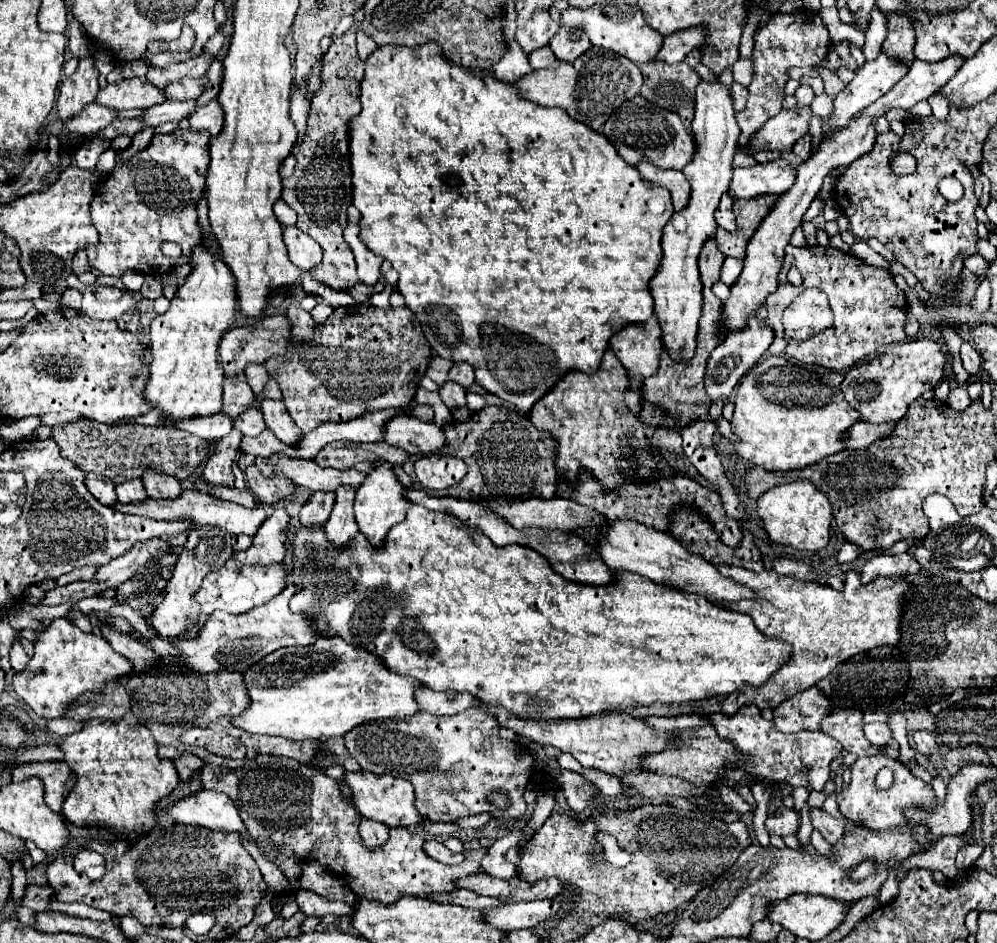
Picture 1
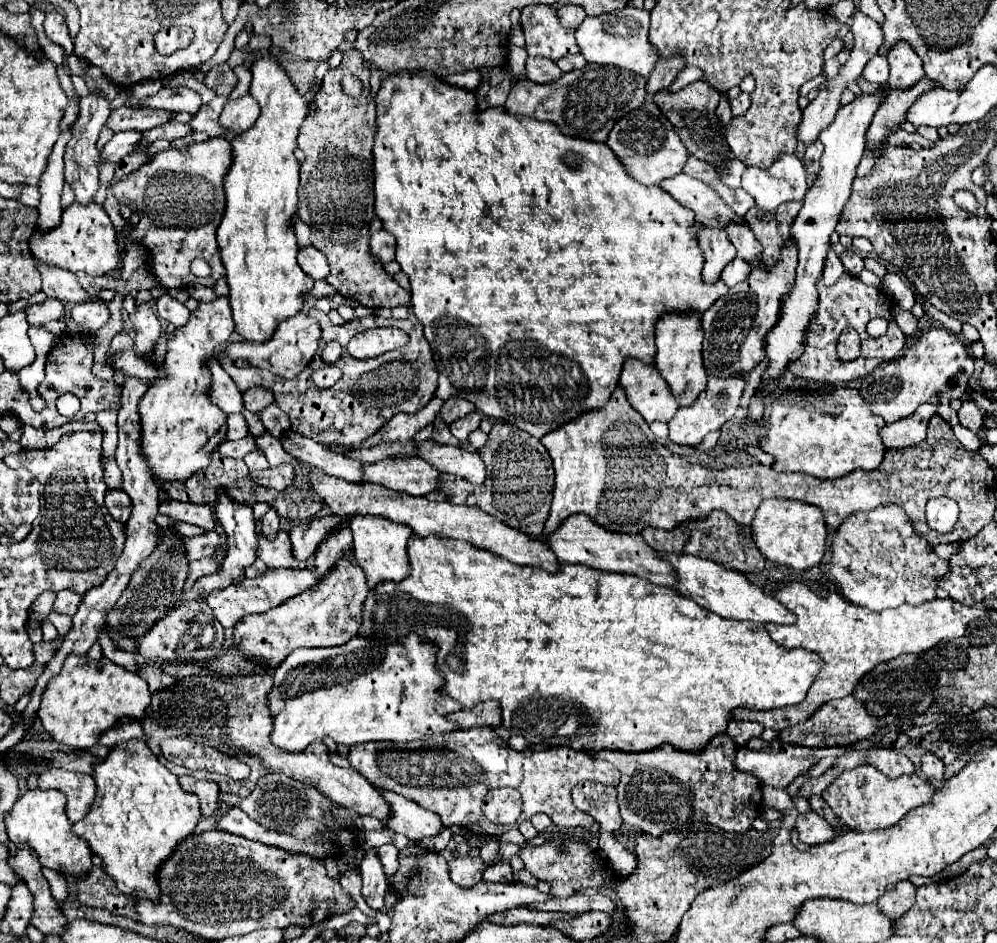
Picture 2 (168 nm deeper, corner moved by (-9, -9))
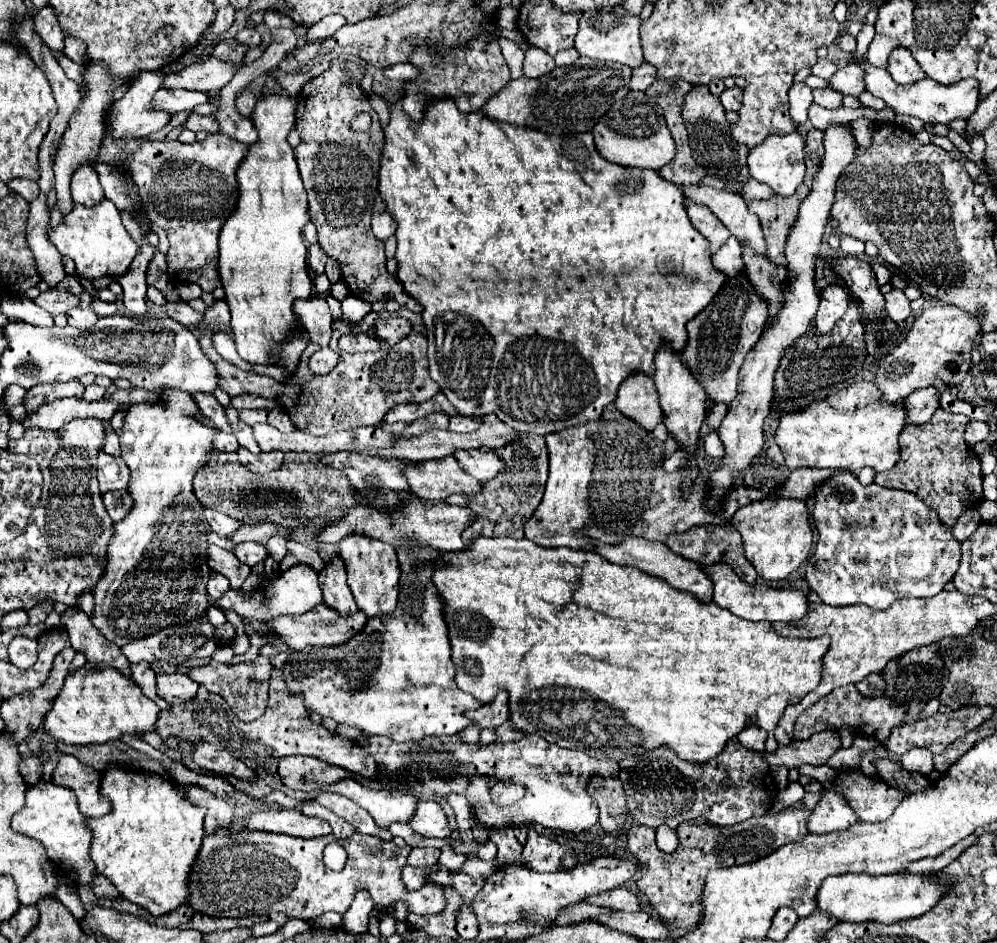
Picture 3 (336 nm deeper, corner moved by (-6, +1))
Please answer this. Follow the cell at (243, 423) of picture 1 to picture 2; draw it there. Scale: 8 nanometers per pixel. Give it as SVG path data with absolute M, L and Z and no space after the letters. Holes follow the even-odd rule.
M247 434L245 438L241 440L235 440L235 442L223 442L219 446L219 452L227 458L243 458L245 454L249 454L251 450L255 450L257 444L255 444L255 436L253 434Z

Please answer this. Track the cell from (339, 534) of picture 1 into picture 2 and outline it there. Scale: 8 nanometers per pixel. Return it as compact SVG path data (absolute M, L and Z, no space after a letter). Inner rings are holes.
M343 558L323 578L319 578L315 588L289 598L289 602L283 602L269 612L239 620L233 630L233 646L241 656L257 660L269 668L277 668L295 648L345 644L359 630L359 614L367 592L367 578L363 576L357 558Z

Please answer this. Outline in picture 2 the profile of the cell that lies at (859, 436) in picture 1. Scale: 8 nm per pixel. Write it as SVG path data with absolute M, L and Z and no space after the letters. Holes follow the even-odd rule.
M921 406L911 418L903 418L903 422L887 424L879 430L885 448L907 448L923 442L927 432L929 418L937 412L937 406Z

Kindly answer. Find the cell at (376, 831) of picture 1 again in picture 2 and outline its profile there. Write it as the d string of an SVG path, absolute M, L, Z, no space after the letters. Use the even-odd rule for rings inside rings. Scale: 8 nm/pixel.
M375 848L367 850L367 854L361 860L359 866L361 878L363 878L363 898L373 910L381 910L385 904L385 892L387 892L387 876L383 870L383 864L379 860L379 854Z

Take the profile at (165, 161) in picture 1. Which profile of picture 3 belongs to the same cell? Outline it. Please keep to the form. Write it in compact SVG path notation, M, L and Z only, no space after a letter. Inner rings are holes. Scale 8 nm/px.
M208 134L206 140L182 144L178 140L112 140L104 138L98 160L126 168L142 198L142 212L168 234L168 274L174 282L194 282L204 292L220 286L218 234L238 204L236 170L248 146L224 134Z

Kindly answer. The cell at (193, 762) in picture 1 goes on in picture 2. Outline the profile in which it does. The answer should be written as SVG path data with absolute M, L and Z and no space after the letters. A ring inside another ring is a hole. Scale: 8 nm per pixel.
M189 774L185 776L179 776L179 784L183 790L187 792L193 792L199 796L201 800L201 814L203 816L211 816L217 808L217 802L219 802L219 786L211 780L197 780Z

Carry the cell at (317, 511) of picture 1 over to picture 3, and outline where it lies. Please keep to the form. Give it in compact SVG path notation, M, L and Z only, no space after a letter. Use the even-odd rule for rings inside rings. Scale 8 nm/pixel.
M332 558L330 564L318 576L320 588L324 592L324 604L336 610L340 616L352 616L352 612L356 612L358 608L346 584L346 572L344 564L340 564L340 558Z

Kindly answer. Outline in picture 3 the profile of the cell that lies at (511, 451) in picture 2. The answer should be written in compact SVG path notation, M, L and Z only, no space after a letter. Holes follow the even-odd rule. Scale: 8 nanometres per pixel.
M524 436L524 444L508 444L508 448L500 448L496 454L504 458L506 470L504 474L496 476L496 480L488 480L488 484L484 484L484 492L478 492L478 496L468 496L468 506L476 512L476 520L472 528L466 528L464 532L462 550L468 550L472 540L478 536L524 538L524 522L532 516L542 500L548 478L548 450L544 438Z

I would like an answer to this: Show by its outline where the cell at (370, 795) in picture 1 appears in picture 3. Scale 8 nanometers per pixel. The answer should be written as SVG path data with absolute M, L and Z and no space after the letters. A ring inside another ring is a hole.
M420 802L416 816L408 822L410 828L422 836L432 836L432 838L450 838L450 822L436 802Z

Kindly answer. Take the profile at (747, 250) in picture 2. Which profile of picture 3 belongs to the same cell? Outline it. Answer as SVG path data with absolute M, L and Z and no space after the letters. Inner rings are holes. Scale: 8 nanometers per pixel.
M742 252L746 276L752 282L754 290L760 292L760 298L768 304L768 320L764 330L768 330L776 320L784 306L782 286L788 276L788 268L772 264L766 256L752 256L752 252Z

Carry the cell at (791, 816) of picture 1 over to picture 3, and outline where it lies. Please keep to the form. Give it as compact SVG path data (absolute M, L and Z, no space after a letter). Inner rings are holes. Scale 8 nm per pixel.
M826 790L822 800L812 810L812 816L808 820L808 828L814 834L826 834L836 830L846 830L858 822L856 812L848 806L846 798Z

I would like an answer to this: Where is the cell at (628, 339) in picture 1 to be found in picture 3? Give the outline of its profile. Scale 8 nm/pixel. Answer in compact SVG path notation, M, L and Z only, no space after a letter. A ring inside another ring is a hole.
M634 374L628 380L624 380L614 404L618 412L640 424L646 432L652 432L654 426L660 424L664 418L660 412L652 376Z

